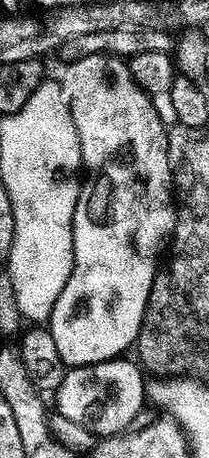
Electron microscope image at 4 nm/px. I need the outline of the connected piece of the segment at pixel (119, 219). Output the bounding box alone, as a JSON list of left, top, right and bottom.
[47,55,177,368]

